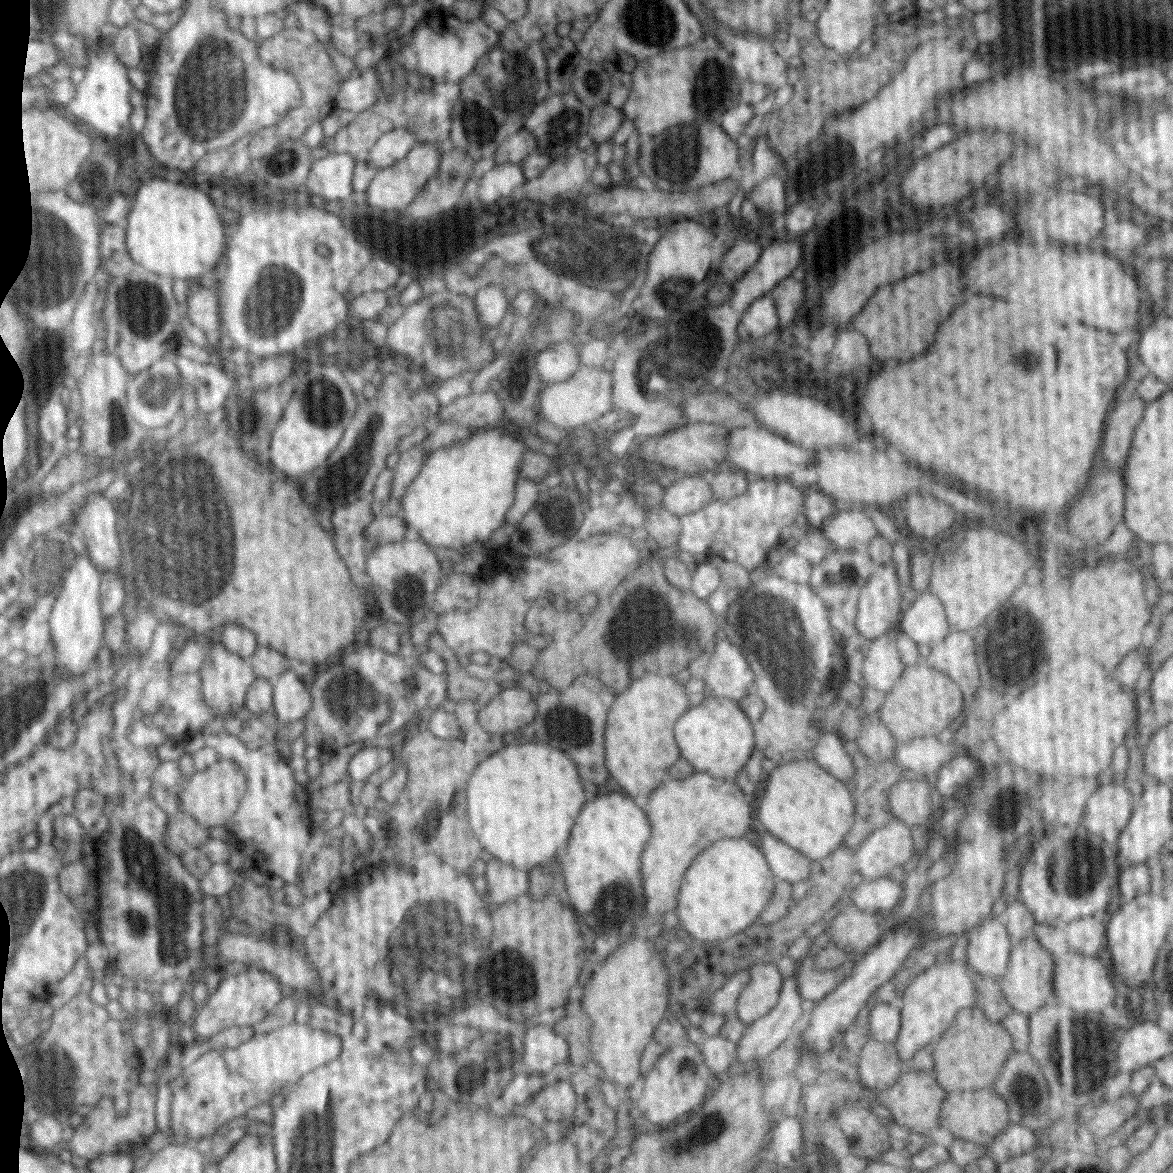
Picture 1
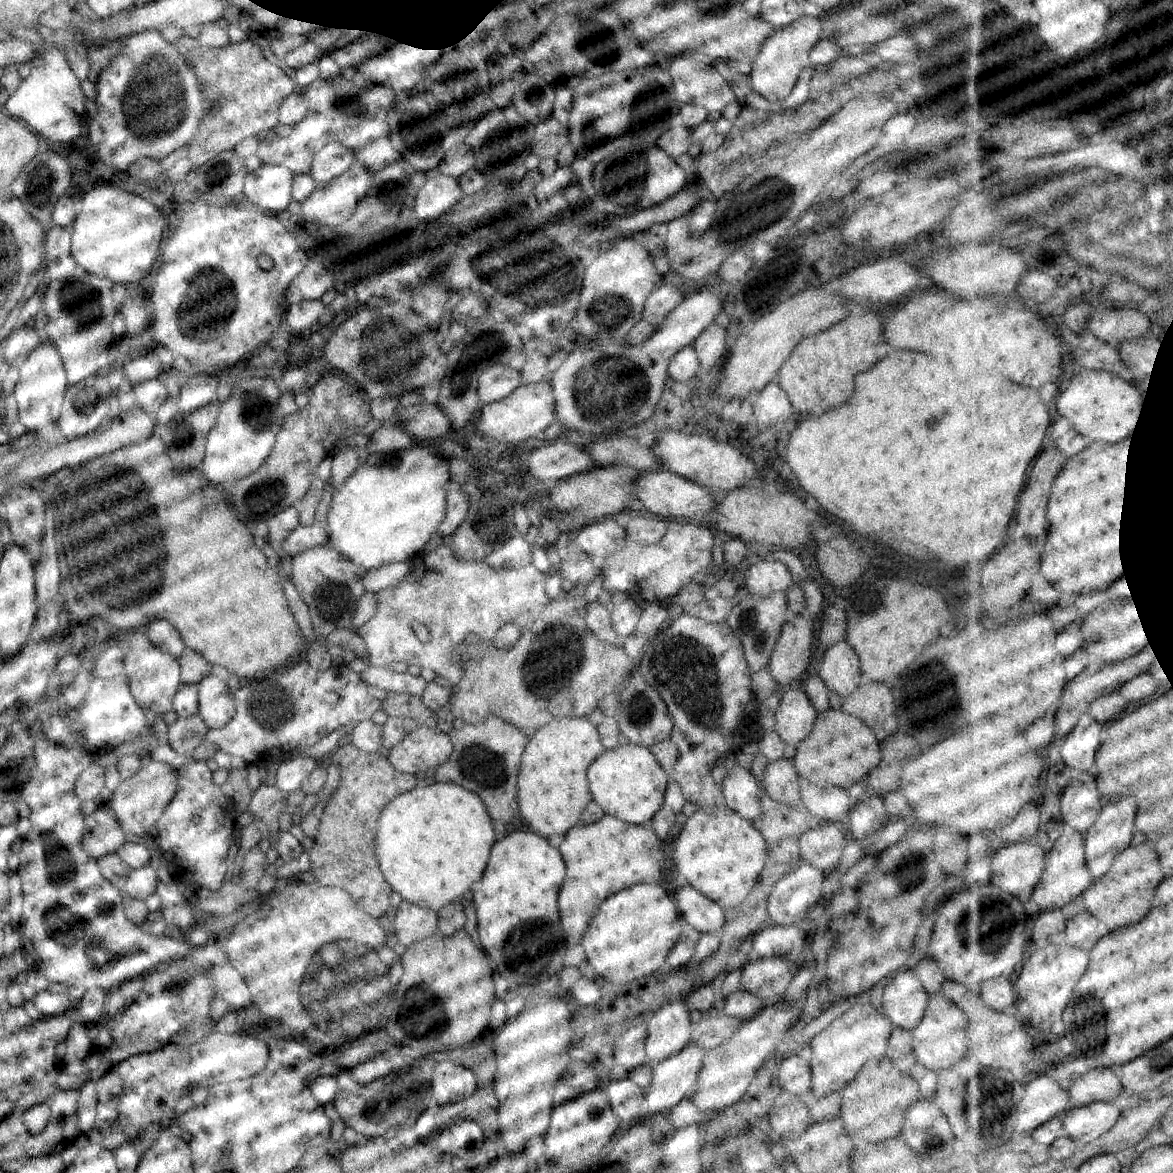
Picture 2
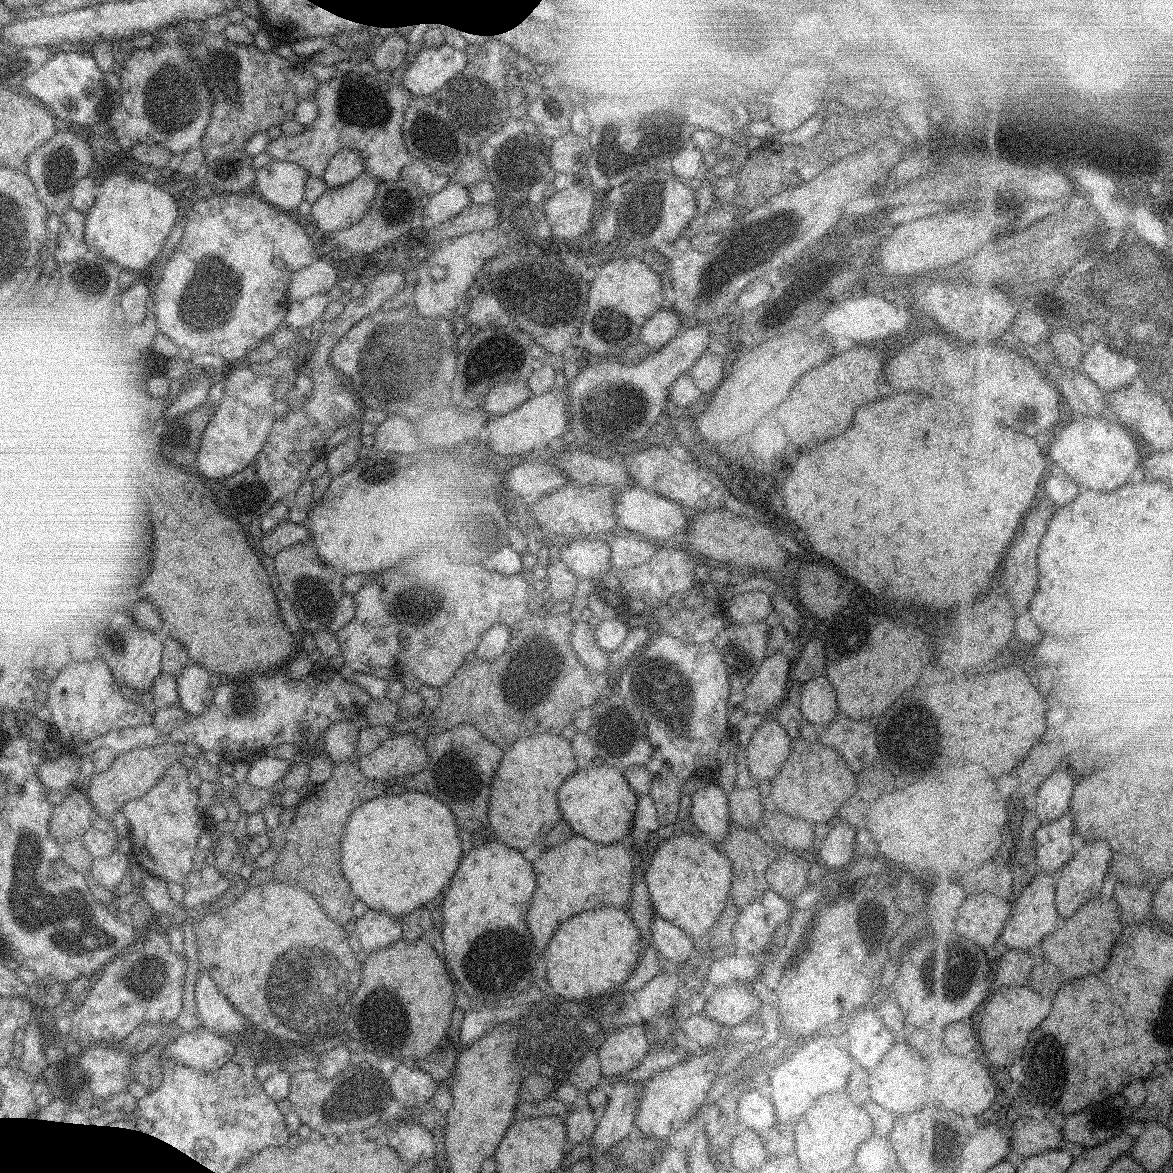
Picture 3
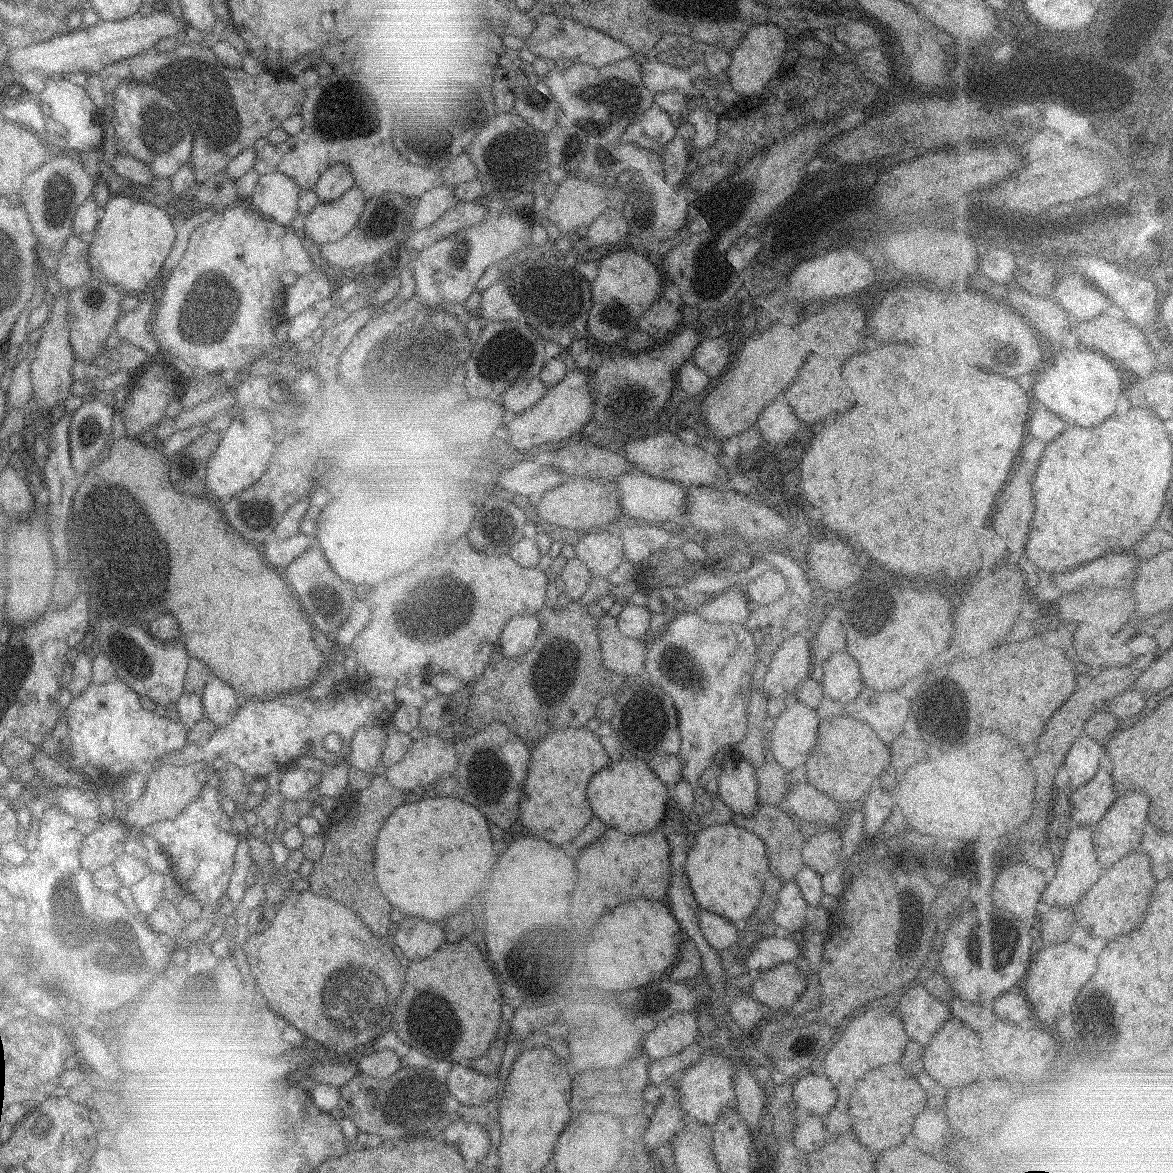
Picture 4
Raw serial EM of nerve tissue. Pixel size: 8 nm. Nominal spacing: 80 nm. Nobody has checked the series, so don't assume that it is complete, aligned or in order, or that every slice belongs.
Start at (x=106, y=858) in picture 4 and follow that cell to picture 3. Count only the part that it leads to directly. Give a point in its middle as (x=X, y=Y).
(x=71, y=818)

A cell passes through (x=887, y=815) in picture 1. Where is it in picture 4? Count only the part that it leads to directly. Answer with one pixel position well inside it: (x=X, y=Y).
(x=783, y=840)

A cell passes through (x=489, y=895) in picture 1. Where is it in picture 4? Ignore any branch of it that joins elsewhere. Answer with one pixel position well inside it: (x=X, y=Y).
(x=416, y=938)

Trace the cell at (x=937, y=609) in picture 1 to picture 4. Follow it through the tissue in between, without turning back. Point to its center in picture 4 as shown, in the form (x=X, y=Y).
(x=841, y=681)

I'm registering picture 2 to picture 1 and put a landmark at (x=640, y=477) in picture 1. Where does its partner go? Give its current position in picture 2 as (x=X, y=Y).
(x=563, y=519)

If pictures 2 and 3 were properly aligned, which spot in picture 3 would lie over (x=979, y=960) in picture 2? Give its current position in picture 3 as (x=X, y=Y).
(x=943, y=1003)

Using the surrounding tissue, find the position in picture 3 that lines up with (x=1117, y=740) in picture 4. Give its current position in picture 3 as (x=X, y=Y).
(x=1083, y=780)

